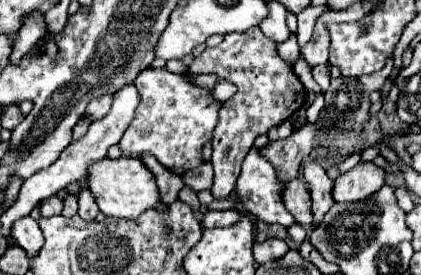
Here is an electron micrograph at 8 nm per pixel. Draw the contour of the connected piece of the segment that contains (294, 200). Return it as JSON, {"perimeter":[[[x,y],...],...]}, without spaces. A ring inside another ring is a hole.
{"perimeter":[[[300,179],[288,183],[288,189],[284,189],[282,199],[284,199],[286,209],[294,215],[294,219],[300,225],[310,225],[312,223],[312,209],[310,209],[312,199],[310,199],[310,193]]]}

